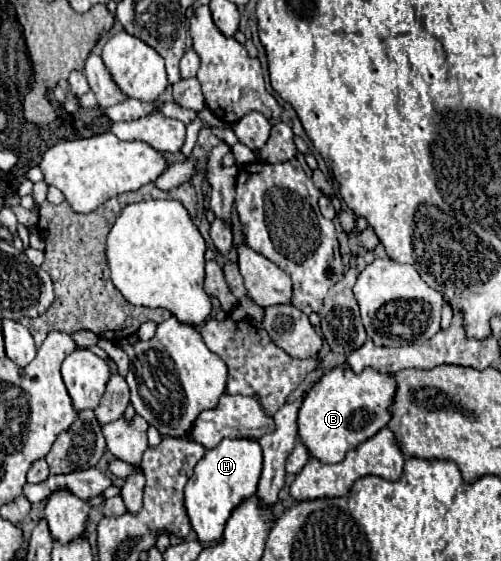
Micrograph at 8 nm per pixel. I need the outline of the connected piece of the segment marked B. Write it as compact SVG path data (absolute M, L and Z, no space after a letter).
M340 365L322 375L308 391L296 419L298 439L314 459L322 463L340 463L350 449L356 449L386 427L394 391L396 381L392 375L382 375L370 367L354 375L346 365Z

